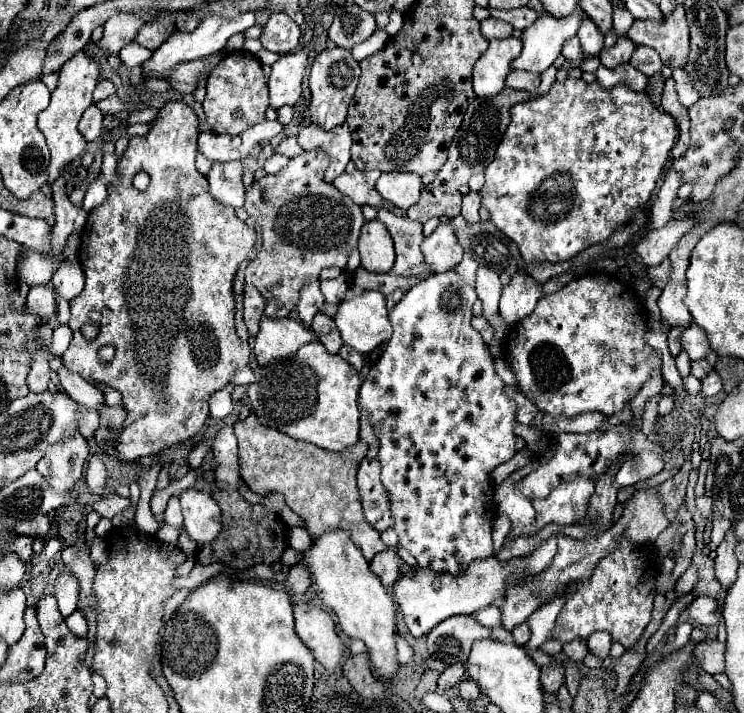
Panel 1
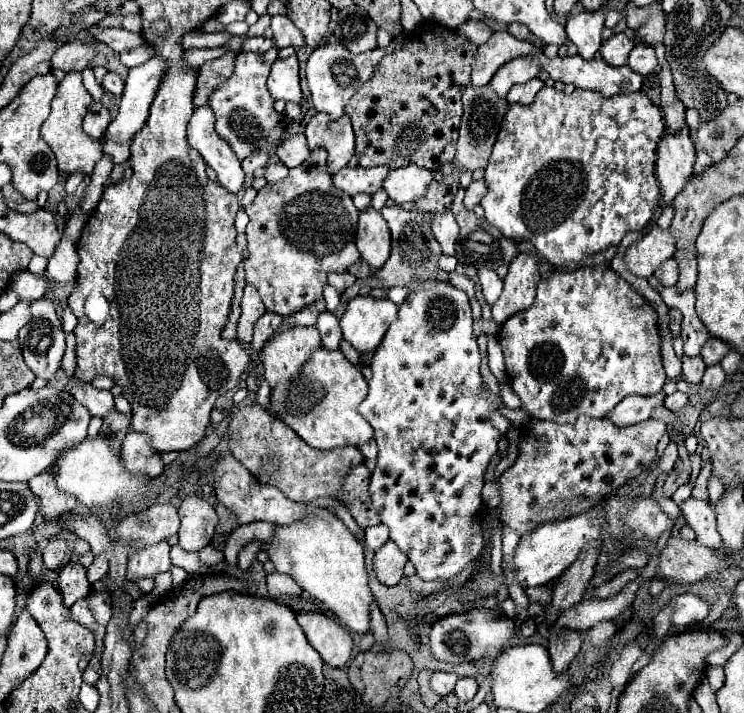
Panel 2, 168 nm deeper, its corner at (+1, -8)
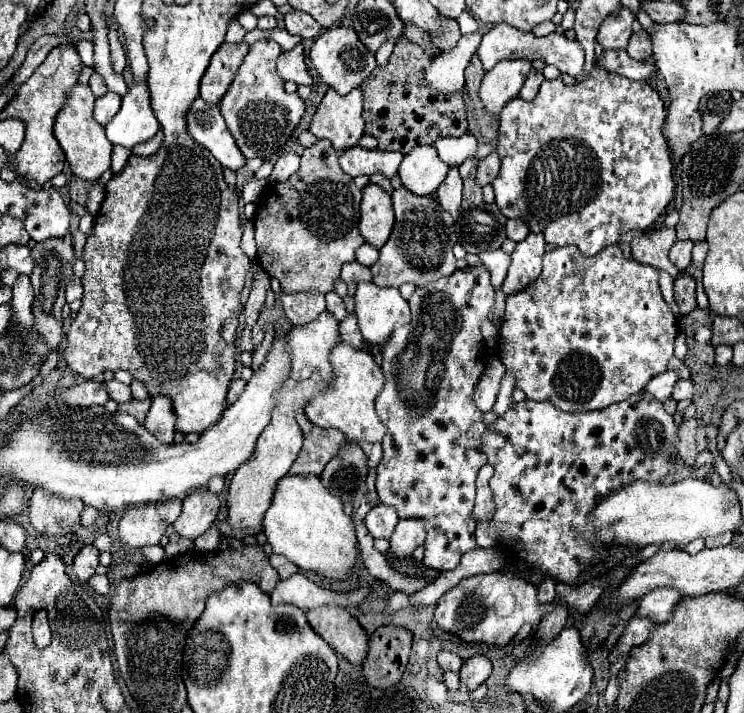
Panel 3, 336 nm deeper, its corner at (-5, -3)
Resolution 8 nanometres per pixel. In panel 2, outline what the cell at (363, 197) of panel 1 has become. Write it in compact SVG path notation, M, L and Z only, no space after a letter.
M384 165L370 167L370 169L344 167L332 179L334 179L334 185L338 189L342 189L344 193L348 193L350 197L354 197L358 193L374 195L378 189L382 189L382 181L388 175L388 171L390 169L384 167Z

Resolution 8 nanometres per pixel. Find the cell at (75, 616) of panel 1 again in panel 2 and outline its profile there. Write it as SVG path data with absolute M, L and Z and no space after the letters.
M86 599L76 601L76 603L72 605L70 613L72 613L72 619L76 619L80 625L84 625L84 627L88 627L88 629L94 629L94 619L92 619L88 607L86 607Z

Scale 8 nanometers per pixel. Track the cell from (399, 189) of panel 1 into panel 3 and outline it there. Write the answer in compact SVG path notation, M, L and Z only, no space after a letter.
M416 146L404 156L398 174L402 178L402 186L418 196L426 196L436 192L448 168L450 166L440 160L434 146Z

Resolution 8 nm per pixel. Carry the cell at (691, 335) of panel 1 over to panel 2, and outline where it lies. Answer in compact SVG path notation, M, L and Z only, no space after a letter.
M710 337L704 345L702 345L702 351L700 351L700 357L704 359L706 365L716 365L726 353L728 353L728 345L716 337Z

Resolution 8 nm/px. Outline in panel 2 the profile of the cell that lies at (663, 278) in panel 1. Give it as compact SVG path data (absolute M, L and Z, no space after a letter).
M668 259L664 261L656 271L654 271L654 277L658 279L658 283L662 283L664 287L674 287L676 281L678 281L678 265L674 259Z

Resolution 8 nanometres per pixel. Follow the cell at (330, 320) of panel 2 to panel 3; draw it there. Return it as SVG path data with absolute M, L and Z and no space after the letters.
M334 290L326 294L326 308L334 314L334 318L338 318L338 322L346 318L346 308L344 308L344 302L342 302L342 298L340 298Z

